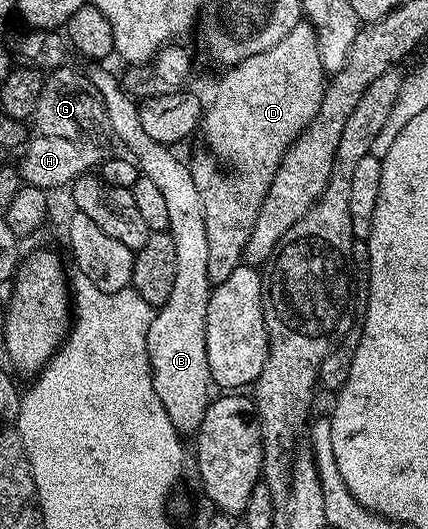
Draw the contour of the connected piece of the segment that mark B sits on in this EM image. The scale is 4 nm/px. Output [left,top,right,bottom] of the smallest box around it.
[91,66,212,434]

